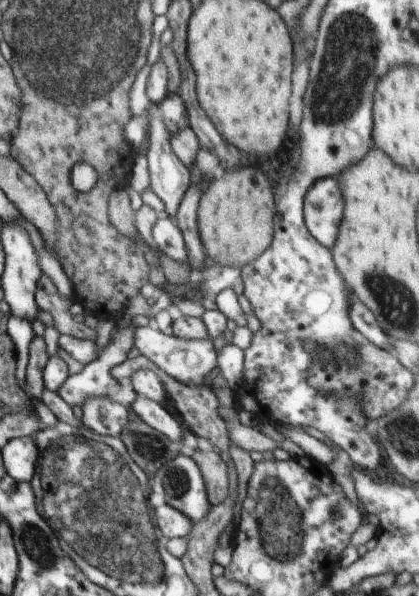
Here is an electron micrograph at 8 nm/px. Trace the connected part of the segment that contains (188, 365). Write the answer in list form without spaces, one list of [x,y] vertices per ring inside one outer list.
[[[148,325],[136,327],[134,346],[143,356],[157,364],[177,381],[198,388],[199,386],[207,386],[205,377],[215,367],[218,367],[218,353],[215,351],[212,340],[209,337],[204,340],[184,340],[175,335],[166,336],[156,326]]]

